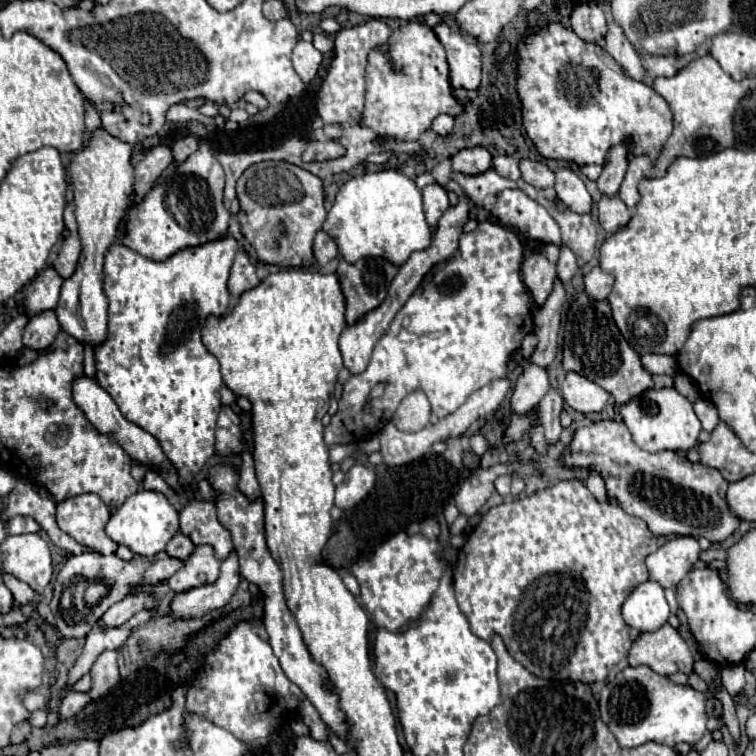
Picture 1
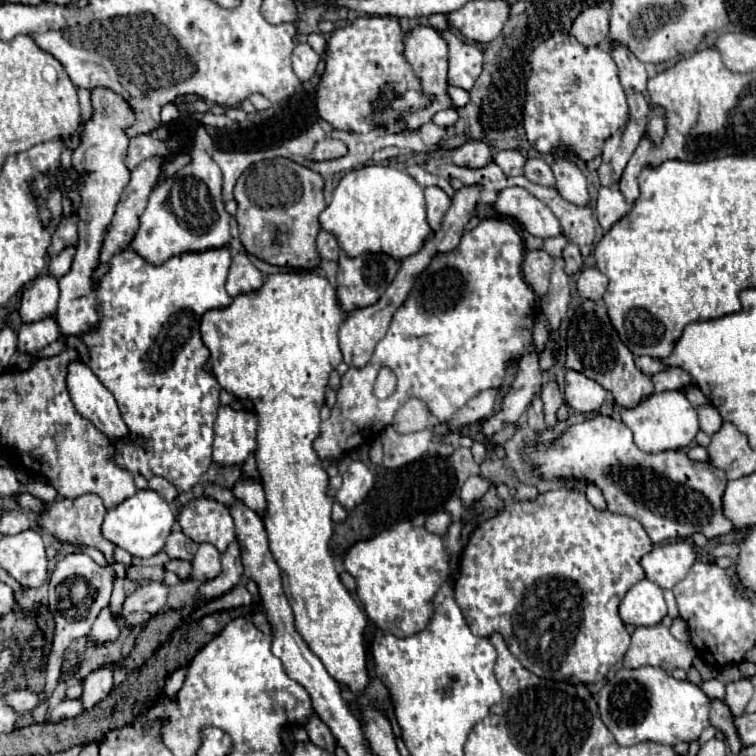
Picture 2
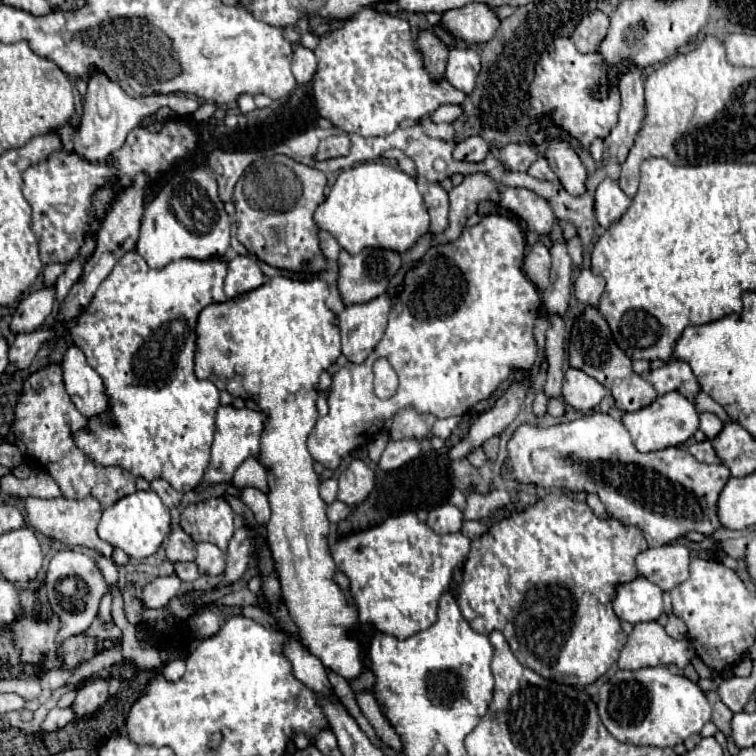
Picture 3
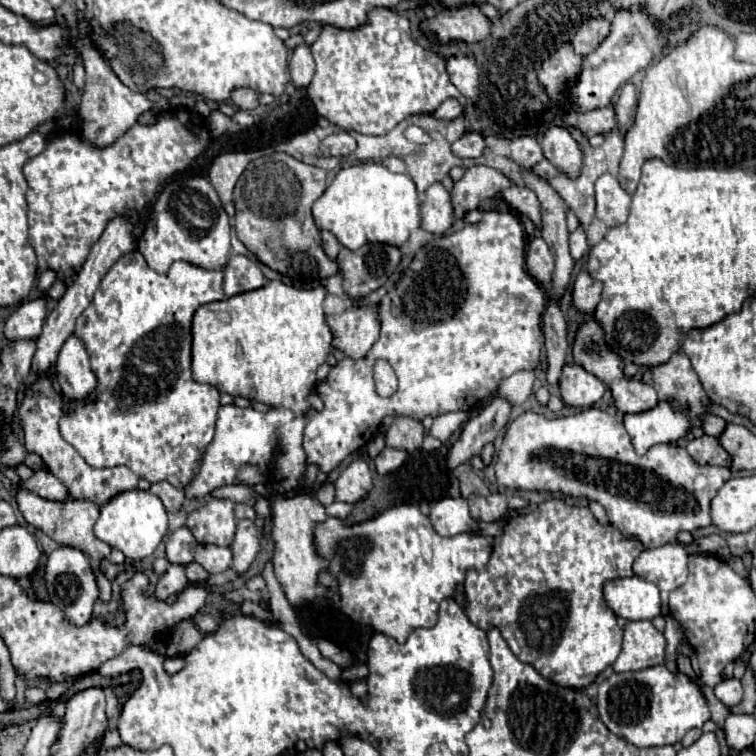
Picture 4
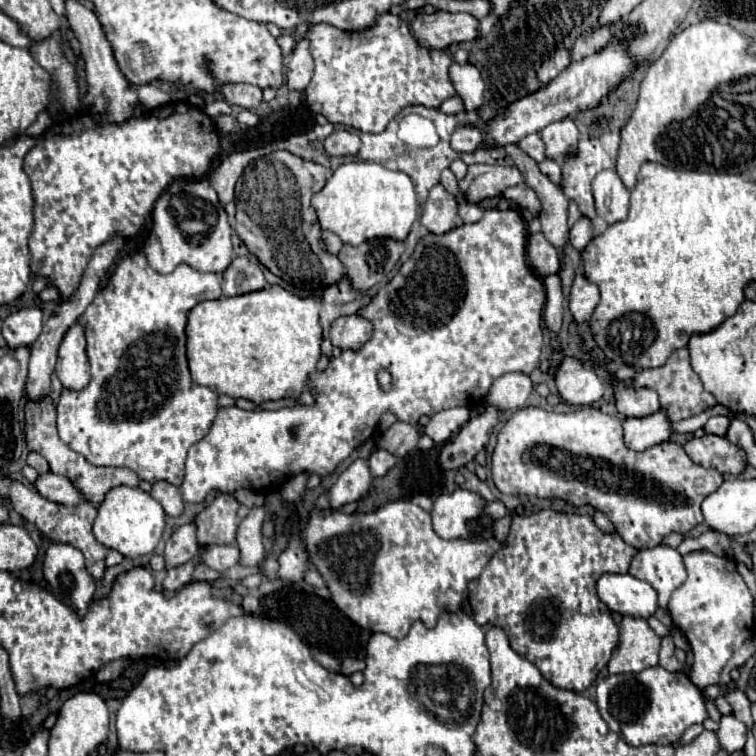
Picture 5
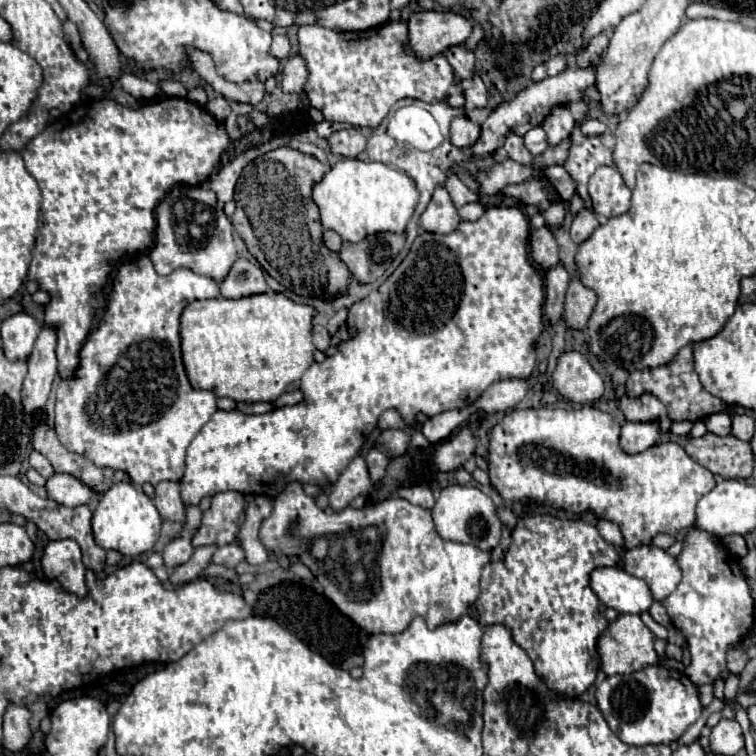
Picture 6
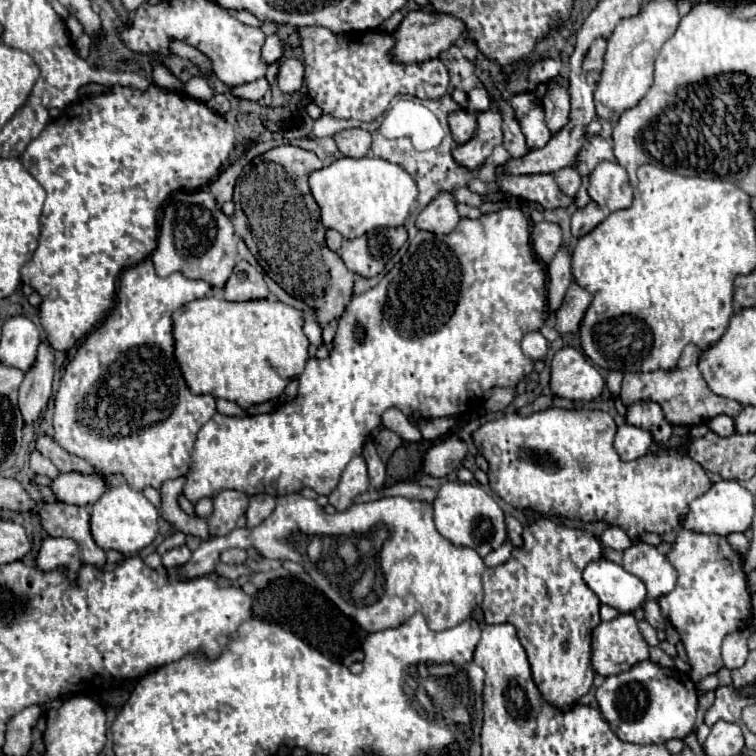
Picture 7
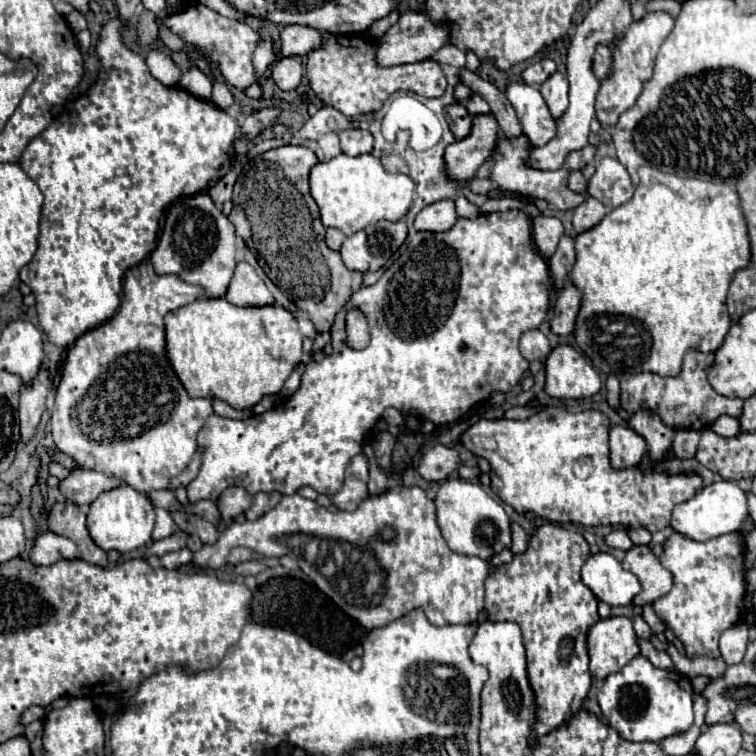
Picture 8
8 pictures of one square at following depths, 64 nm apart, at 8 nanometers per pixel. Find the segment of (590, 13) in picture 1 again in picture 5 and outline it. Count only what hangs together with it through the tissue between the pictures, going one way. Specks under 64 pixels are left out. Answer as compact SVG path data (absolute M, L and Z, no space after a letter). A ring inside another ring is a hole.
M608 24L594 28L590 34L580 34L572 48L572 60L582 60L584 56L598 52L610 40L610 36L612 36L612 30Z

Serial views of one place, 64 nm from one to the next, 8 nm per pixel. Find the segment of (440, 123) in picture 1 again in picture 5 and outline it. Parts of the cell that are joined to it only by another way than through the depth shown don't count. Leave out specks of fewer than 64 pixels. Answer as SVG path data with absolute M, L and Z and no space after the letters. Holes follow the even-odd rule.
M452 96L452 98L444 100L442 106L440 106L440 112L444 112L444 114L458 114L462 110L464 110L464 104L462 104L462 100L458 96Z

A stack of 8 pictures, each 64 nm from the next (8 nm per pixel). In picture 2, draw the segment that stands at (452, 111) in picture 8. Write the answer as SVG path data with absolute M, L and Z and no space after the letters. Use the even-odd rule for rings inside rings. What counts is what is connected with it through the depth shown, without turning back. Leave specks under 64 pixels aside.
M468 142L452 152L452 162L464 168L484 168L488 162L492 162L492 154L488 144Z

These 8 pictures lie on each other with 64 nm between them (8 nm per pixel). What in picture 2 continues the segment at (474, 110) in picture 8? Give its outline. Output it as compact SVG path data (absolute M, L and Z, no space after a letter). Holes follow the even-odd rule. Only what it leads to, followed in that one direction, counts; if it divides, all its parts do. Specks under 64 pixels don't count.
M442 30L440 36L448 44L448 84L470 90L482 72L482 52L474 44L454 36L450 30Z

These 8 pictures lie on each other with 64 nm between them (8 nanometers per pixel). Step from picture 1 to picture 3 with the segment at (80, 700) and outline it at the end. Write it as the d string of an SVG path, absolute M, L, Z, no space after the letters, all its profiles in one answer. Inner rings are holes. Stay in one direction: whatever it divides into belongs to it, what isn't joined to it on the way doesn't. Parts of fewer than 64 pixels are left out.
M56 706L56 708L52 708L48 712L48 716L46 716L46 720L40 726L40 734L48 734L48 732L54 732L54 730L64 728L68 722L74 720L74 716L76 714L74 714L74 708L72 706L66 706L66 708Z

